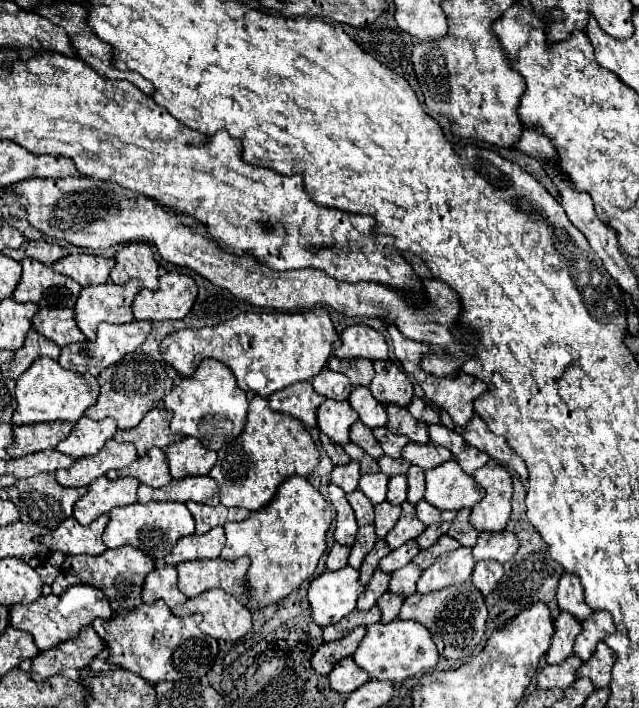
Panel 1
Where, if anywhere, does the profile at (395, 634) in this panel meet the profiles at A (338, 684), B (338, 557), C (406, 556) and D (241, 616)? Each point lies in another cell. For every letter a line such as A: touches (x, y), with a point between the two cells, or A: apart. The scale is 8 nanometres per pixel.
A: touches (361, 667)
B: apart
C: apart
D: apart

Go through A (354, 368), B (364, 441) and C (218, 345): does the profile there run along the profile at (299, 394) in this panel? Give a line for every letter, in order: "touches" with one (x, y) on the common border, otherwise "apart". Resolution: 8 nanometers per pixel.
A: apart
B: apart
C: touches (287, 385)

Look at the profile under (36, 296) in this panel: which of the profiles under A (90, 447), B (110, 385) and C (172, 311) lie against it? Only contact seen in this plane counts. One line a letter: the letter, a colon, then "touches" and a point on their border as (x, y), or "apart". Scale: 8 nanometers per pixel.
A: apart
B: apart
C: apart

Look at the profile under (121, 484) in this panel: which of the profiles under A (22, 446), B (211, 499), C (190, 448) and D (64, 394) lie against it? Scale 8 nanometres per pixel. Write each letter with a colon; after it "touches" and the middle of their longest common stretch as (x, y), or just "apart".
A: apart
B: touches (137, 491)
C: apart
D: apart

